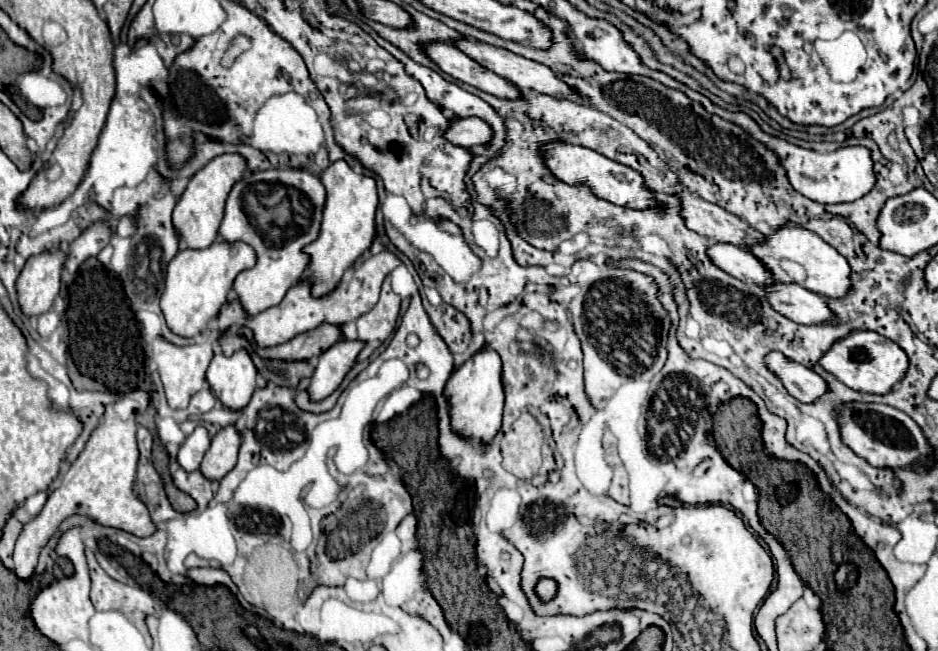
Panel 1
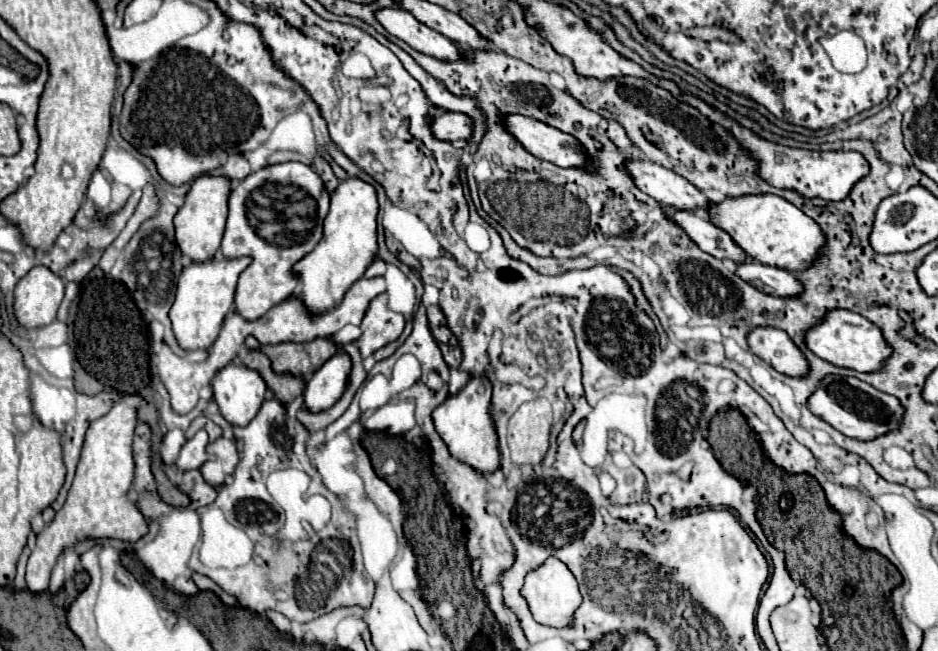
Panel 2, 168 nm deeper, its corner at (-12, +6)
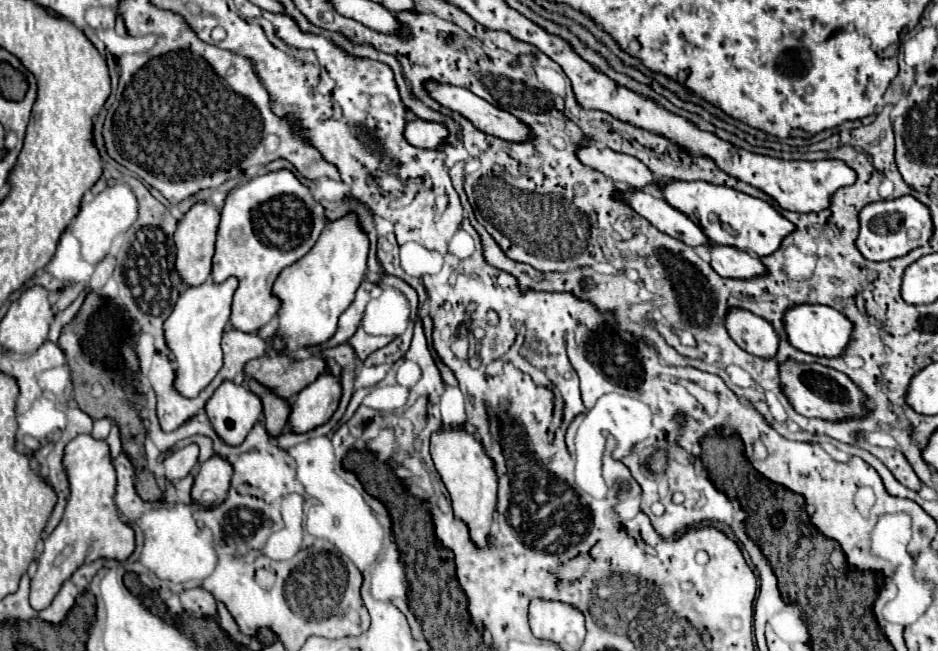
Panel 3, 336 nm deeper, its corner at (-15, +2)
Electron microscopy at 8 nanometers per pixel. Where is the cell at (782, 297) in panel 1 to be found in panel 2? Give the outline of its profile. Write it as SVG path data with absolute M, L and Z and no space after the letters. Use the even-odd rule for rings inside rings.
M755 259L737 263L735 271L743 281L753 285L755 289L769 293L769 295L779 295L779 297L793 297L803 291L801 283L795 279L793 273L777 267L769 267L763 263L757 263Z

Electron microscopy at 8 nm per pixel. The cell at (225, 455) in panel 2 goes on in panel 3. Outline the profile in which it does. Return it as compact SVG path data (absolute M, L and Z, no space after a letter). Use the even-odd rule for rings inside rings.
M212 455L208 461L200 465L200 471L196 475L196 481L192 487L194 501L206 507L212 503L222 503L226 499L232 473L234 473L234 467L224 457Z

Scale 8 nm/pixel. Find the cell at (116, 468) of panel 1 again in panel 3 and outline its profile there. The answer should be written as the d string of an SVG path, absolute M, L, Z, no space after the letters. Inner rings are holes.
M78 435L64 449L64 467L70 481L70 499L60 525L44 541L44 551L38 559L38 571L30 581L30 605L34 611L46 609L62 583L82 565L98 557L128 559L136 549L136 537L130 523L124 523L114 503L116 469L110 447L104 439Z

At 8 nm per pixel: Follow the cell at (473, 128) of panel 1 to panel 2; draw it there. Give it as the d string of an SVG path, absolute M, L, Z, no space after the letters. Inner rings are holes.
M443 113L429 121L435 139L441 141L459 141L471 137L471 119L463 113Z

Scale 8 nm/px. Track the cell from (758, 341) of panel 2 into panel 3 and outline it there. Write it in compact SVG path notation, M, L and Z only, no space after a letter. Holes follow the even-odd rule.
M736 309L728 313L728 333L744 351L756 357L772 359L778 353L780 337L774 327L758 315L748 315L748 311Z

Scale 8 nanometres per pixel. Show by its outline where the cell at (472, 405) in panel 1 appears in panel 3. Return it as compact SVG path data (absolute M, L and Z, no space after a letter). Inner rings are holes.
M450 427L432 433L430 453L434 465L452 497L454 515L468 523L470 537L476 545L484 547L488 543L488 535L492 529L492 519L496 511L496 493L498 493L498 475L494 461L486 455L480 439L470 433L466 427Z

